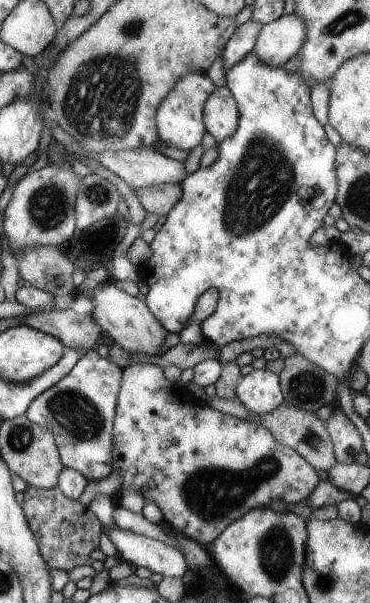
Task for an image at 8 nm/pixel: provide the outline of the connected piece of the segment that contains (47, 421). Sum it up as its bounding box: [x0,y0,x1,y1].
[26,350,122,482]

